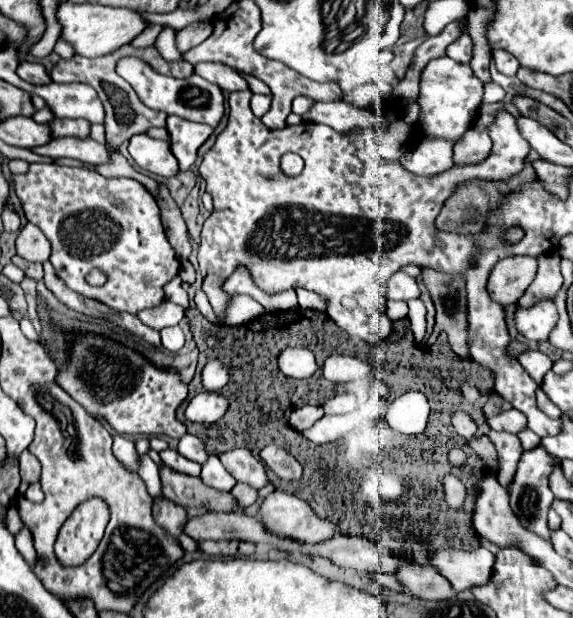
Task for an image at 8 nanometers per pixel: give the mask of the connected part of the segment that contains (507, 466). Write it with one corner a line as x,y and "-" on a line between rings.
489,432
489,436
497,438
497,460
499,460
497,480
505,490
509,490
509,484
517,470
517,462
523,452
521,442
515,434
509,434
509,432

